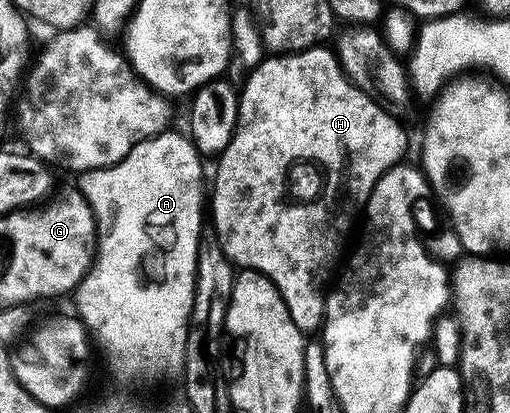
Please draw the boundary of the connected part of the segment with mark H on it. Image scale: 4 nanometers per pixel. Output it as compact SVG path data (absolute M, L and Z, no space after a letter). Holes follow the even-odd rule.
M326 48L302 50L296 56L297 61L303 62L302 70L306 73L303 78L298 70L290 74L290 65L296 62L293 54L263 57L249 71L247 78L250 79L240 90L238 125L217 159L218 171L214 174L212 230L222 251L235 267L255 270L271 278L288 307L293 307L294 302L302 306L323 305L322 273L326 266L322 262L334 262L338 258L338 226L334 223L342 210L338 198L345 194L359 194L362 200L369 198L380 176L399 165L406 150L402 139L405 128L398 126L397 120L386 114L382 106L374 110L378 119L370 118L371 95L359 90L346 77L333 49L322 49ZM258 106L262 106L262 130L254 130Z

